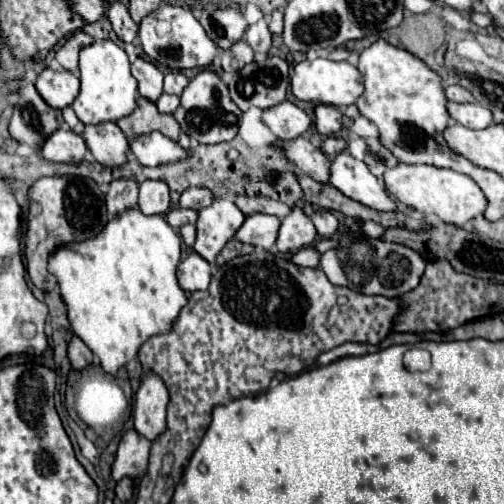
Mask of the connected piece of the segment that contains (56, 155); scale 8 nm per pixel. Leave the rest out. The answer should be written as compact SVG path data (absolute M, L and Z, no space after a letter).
M62 122L53 136L49 136L41 148L41 156L51 162L65 162L65 164L81 164L85 154L89 152L83 136L73 132Z

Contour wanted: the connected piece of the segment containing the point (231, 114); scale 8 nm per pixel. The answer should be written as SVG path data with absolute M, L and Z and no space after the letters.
M211 70L199 72L189 86L181 94L181 104L175 110L175 120L179 122L181 130L195 142L199 144L217 144L217 142L227 142L237 136L239 130L239 120L241 120L241 110L233 104L229 98L227 86L219 80L219 76Z

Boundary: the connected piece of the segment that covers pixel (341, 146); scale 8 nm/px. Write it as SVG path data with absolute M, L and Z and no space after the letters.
M329 136L325 142L323 142L323 152L327 154L327 156L337 156L339 152L343 152L347 148L347 142L345 142L345 138L339 138L339 136Z

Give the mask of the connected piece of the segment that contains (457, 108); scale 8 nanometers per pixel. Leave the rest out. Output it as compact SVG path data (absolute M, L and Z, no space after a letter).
M449 102L447 110L449 110L453 120L457 120L459 124L463 124L467 128L473 128L473 130L481 130L481 128L487 128L487 126L493 124L493 114L477 102L473 102L473 104Z

